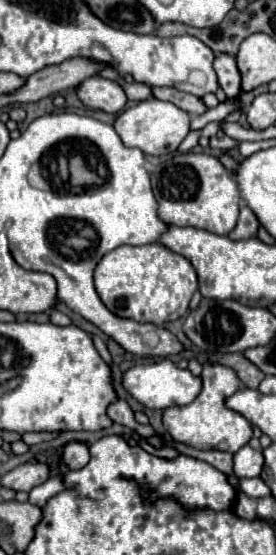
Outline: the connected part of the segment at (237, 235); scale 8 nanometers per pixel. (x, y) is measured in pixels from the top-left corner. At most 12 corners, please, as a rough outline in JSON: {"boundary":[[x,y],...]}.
{"boundary":[[240,207],[238,223],[230,239],[250,239],[258,223],[250,207]]}

